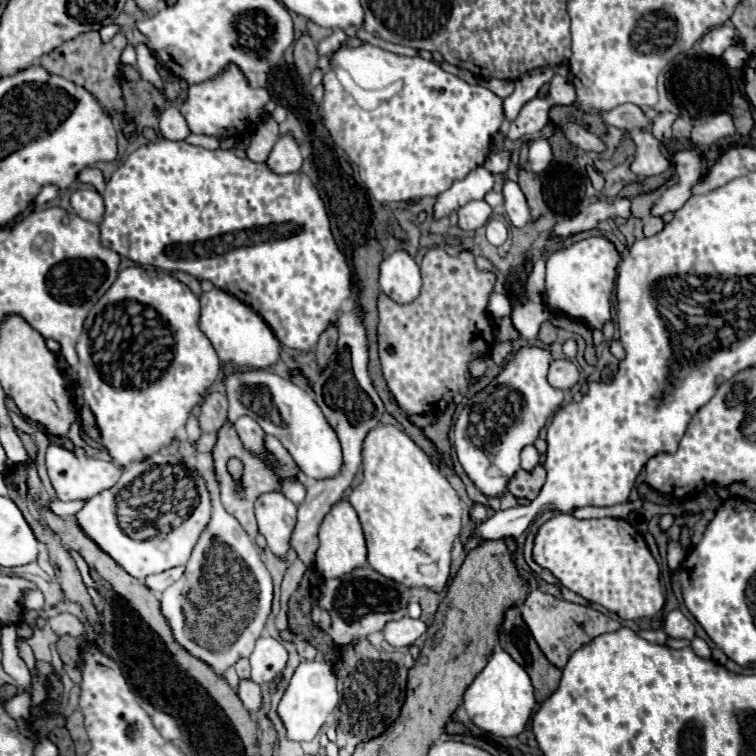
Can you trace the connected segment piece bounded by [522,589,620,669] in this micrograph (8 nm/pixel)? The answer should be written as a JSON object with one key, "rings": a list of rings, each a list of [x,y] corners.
{"rings":[[[538,589],[534,593],[530,593],[530,597],[524,601],[522,617],[524,617],[532,637],[540,645],[542,653],[546,655],[546,659],[552,665],[556,665],[558,669],[562,669],[566,665],[566,659],[576,649],[590,643],[594,637],[620,629],[618,621],[606,617],[604,613],[600,613],[592,607],[582,607],[582,605],[576,605],[576,603],[570,603],[570,601],[564,601],[564,599],[556,599],[556,597],[542,593]]]}

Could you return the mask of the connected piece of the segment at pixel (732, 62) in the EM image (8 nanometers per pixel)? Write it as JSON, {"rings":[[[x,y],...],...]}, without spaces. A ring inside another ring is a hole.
{"rings":[[[730,47],[730,49],[726,49],[724,51],[724,55],[722,55],[722,59],[730,65],[730,67],[742,67],[744,63],[746,63],[746,59],[748,59],[748,53],[742,49],[742,47]]]}

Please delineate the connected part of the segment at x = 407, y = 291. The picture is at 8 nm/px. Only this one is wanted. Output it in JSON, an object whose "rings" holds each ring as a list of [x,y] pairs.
{"rings":[[[406,251],[392,253],[380,265],[380,289],[396,303],[412,303],[420,295],[420,269]]]}

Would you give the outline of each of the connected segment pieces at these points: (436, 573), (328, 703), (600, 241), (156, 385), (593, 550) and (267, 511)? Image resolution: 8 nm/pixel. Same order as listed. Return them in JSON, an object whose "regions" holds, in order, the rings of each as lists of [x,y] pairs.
{"regions":[[[[378,425],[364,437],[362,481],[352,489],[348,499],[358,513],[368,547],[368,565],[372,569],[406,587],[430,587],[442,591],[448,579],[450,551],[462,529],[462,501],[428,455],[396,425]]],[[[322,659],[302,661],[294,671],[292,681],[278,705],[278,713],[286,725],[288,739],[312,741],[336,705],[338,705],[338,691],[336,691],[336,675],[332,665]]],[[[586,237],[568,249],[556,251],[546,263],[546,301],[550,309],[580,319],[592,329],[600,329],[611,319],[612,293],[620,255],[604,237]]],[[[128,267],[128,269],[120,271],[114,285],[100,297],[100,301],[88,313],[88,317],[84,321],[84,331],[82,331],[82,335],[76,343],[76,351],[78,351],[78,359],[80,359],[78,379],[80,379],[80,387],[84,391],[84,401],[96,417],[96,425],[98,425],[98,431],[100,431],[100,445],[108,451],[108,455],[112,457],[112,461],[118,467],[128,467],[134,461],[146,461],[152,453],[158,453],[160,449],[172,445],[174,437],[176,437],[176,431],[186,425],[192,409],[196,405],[200,405],[200,401],[208,393],[210,385],[218,377],[220,361],[218,361],[218,355],[216,355],[212,343],[208,341],[208,337],[198,329],[198,315],[200,315],[200,301],[188,289],[188,285],[180,283],[178,279],[170,277],[168,273],[158,273],[154,269],[144,269],[144,267]]],[[[558,513],[540,525],[534,537],[532,559],[548,569],[566,589],[606,607],[620,619],[654,617],[664,605],[658,563],[650,555],[644,537],[624,519],[582,521],[568,513]]],[[[264,493],[254,503],[258,529],[266,537],[274,555],[282,557],[290,549],[290,533],[296,523],[296,505],[282,493]]]]}

